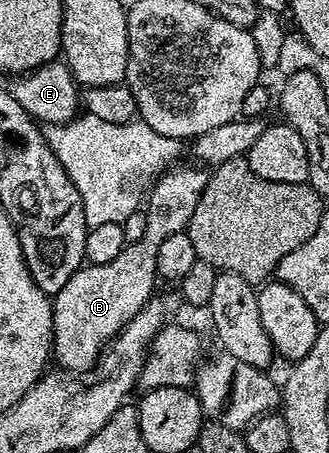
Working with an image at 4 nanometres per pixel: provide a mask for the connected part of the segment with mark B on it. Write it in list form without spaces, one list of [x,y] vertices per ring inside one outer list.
[[[172,167],[154,181],[145,200],[145,234],[141,234],[137,242],[123,248],[113,262],[78,268],[73,278],[54,293],[51,305],[55,335],[53,356],[56,361],[59,359],[60,369],[79,374],[83,372],[82,368],[94,368],[111,341],[156,295],[157,246],[172,234],[186,232],[193,210],[197,210],[197,202],[201,202],[201,194],[207,185],[208,169],[194,167]]]

